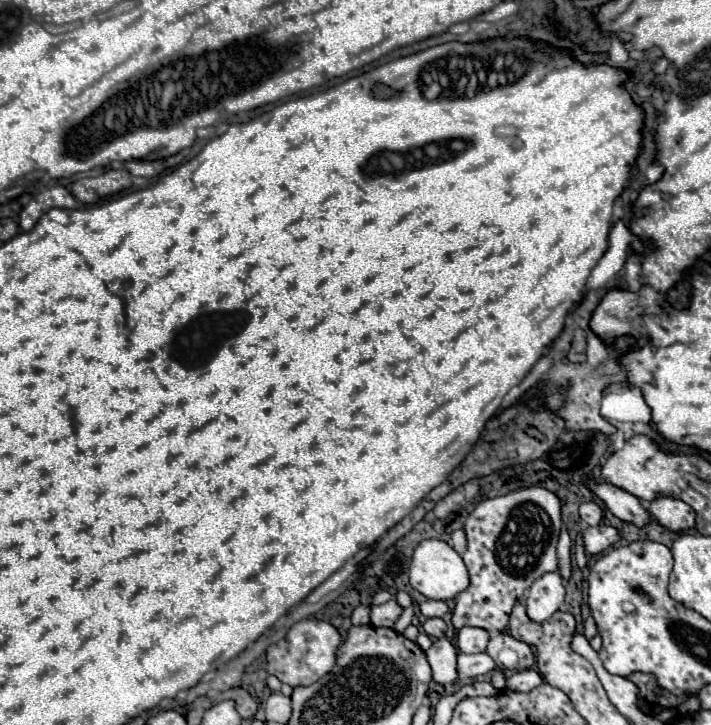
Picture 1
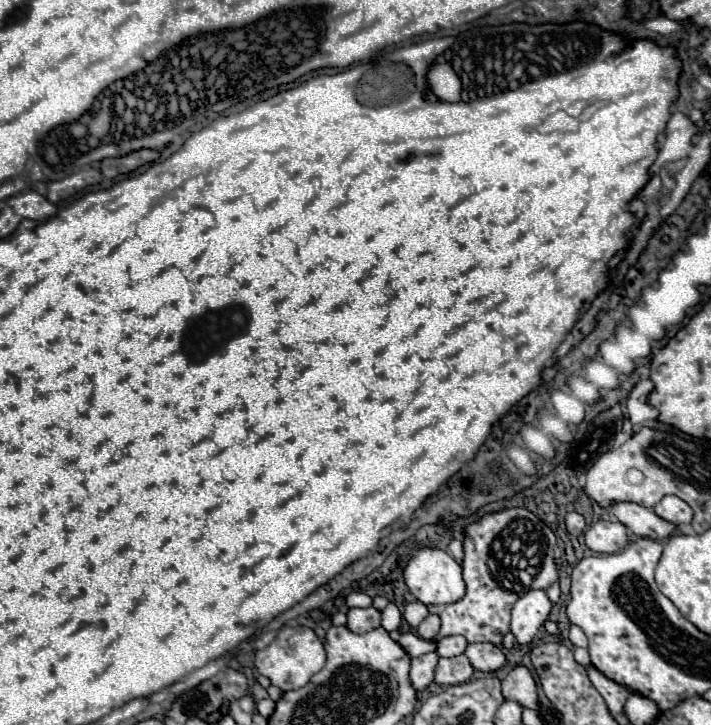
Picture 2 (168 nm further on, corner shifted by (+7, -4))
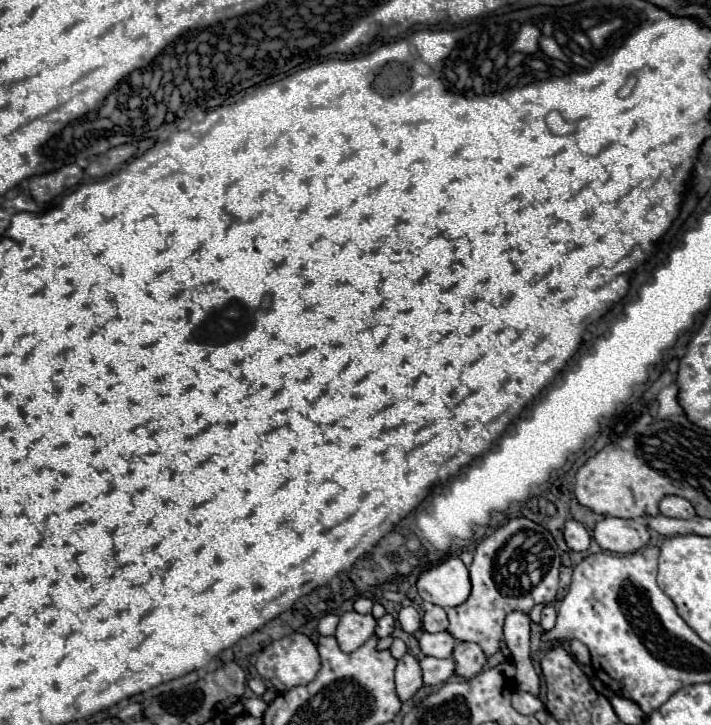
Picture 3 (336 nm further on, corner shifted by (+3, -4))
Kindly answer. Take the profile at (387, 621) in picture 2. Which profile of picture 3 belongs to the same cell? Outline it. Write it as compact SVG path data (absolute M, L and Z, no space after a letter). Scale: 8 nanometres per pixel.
M385 614L385 616L377 622L375 636L377 636L377 638L387 638L387 636L393 632L393 628L395 628L395 620L393 620L389 614Z

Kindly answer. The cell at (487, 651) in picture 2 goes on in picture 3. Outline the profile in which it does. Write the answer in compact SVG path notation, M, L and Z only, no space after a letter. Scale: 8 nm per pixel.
M457 642L451 656L455 660L455 676L461 678L471 678L485 666L485 654L481 654L481 648L473 642Z

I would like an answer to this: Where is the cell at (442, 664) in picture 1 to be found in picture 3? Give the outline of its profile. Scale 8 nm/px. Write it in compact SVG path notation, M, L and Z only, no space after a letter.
M405 654L397 662L397 668L395 668L395 690L397 690L399 700L401 702L409 700L421 686L423 682L421 682L419 662L411 654Z

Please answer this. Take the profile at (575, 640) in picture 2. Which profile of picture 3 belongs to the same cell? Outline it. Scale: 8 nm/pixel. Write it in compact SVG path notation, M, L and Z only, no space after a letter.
M571 640L571 656L579 662L579 664L589 664L589 650L587 650L587 646L583 646L581 642L577 642L577 640Z

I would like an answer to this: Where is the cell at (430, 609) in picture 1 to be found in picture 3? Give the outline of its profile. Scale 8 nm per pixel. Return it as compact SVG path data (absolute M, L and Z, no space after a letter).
M407 606L407 608L401 608L399 614L397 614L397 620L403 628L403 632L417 632L421 628L421 618L419 618L419 612L413 608L413 606Z

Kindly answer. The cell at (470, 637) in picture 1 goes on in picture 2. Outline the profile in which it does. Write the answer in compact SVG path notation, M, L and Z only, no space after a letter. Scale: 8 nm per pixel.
M449 636L449 638L443 638L437 646L437 654L439 656L445 656L445 658L451 658L451 656L459 656L463 654L467 648L467 640L461 638L461 636Z

